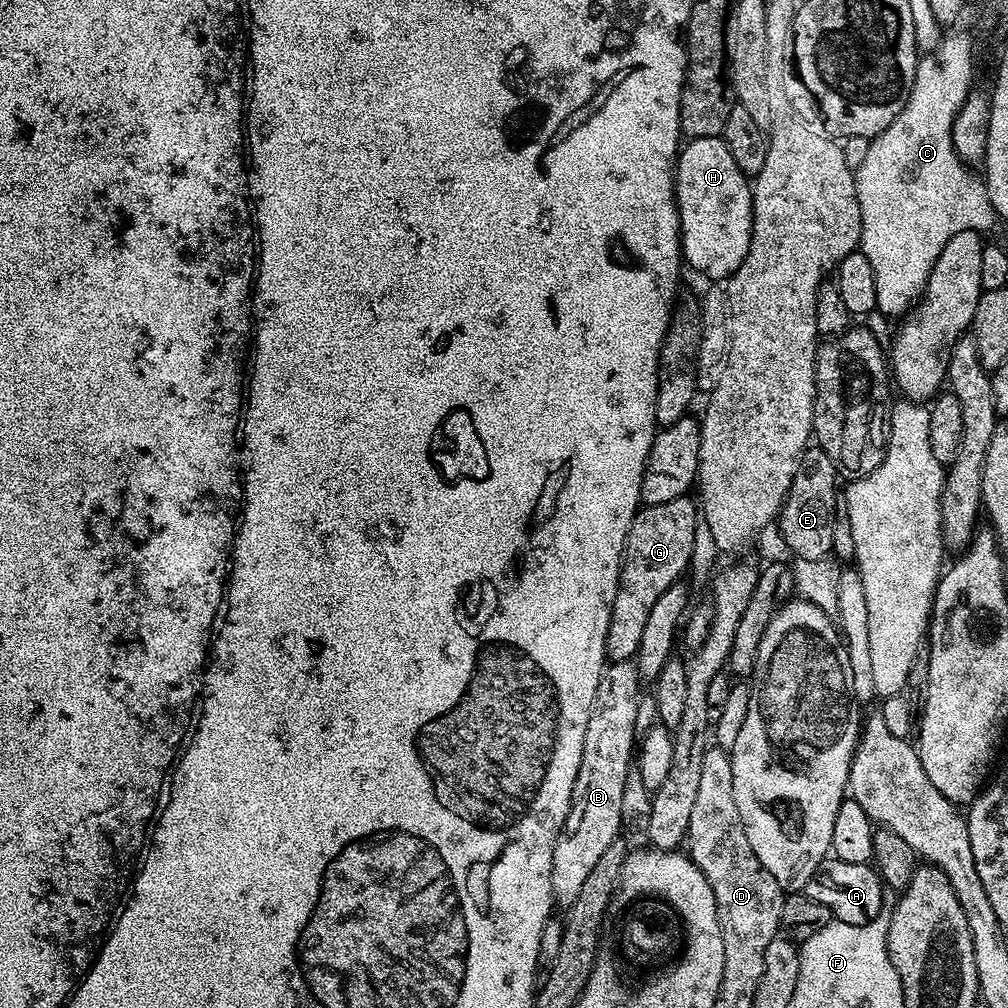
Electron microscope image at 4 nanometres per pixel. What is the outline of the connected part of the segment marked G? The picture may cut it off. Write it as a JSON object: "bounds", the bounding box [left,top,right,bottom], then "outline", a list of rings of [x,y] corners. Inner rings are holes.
{"bounds":[606,495,698,661],"outline":[[[691,495],[674,498],[674,502],[649,504],[637,511],[626,538],[620,585],[612,603],[612,621],[606,634],[609,661],[632,660],[635,657],[654,602],[658,602],[664,591],[689,571],[697,523],[698,504]]]}

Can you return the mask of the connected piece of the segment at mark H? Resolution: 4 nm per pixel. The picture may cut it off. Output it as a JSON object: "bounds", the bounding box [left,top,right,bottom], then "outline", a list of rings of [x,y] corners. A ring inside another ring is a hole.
{"bounds":[676,136,752,282],"outline":[[[711,136],[710,138],[698,138],[697,140],[689,139],[680,149],[680,155],[676,158],[676,205],[680,211],[680,250],[682,260],[685,265],[688,264],[696,272],[701,272],[704,276],[709,276],[712,282],[727,281],[729,276],[742,266],[746,254],[750,250],[752,241],[752,184],[749,177],[744,175],[744,171],[734,162],[734,154],[730,154],[730,146],[720,136]]]}

